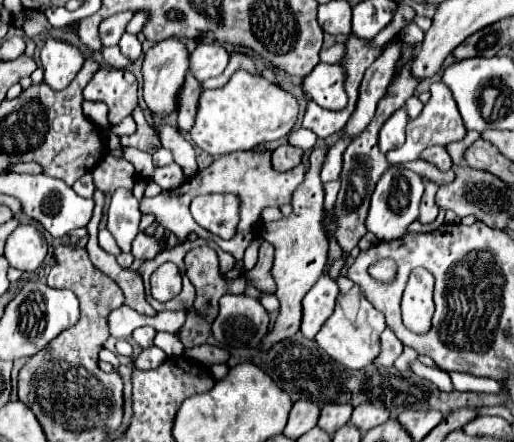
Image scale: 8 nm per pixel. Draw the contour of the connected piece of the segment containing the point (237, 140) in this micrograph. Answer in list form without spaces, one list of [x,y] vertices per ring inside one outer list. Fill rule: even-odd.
[[[239,70],[223,88],[205,90],[199,100],[195,126],[191,128],[193,142],[211,156],[223,156],[237,150],[253,150],[255,146],[285,138],[297,120],[297,100],[279,86],[273,86],[263,76],[251,76]]]

